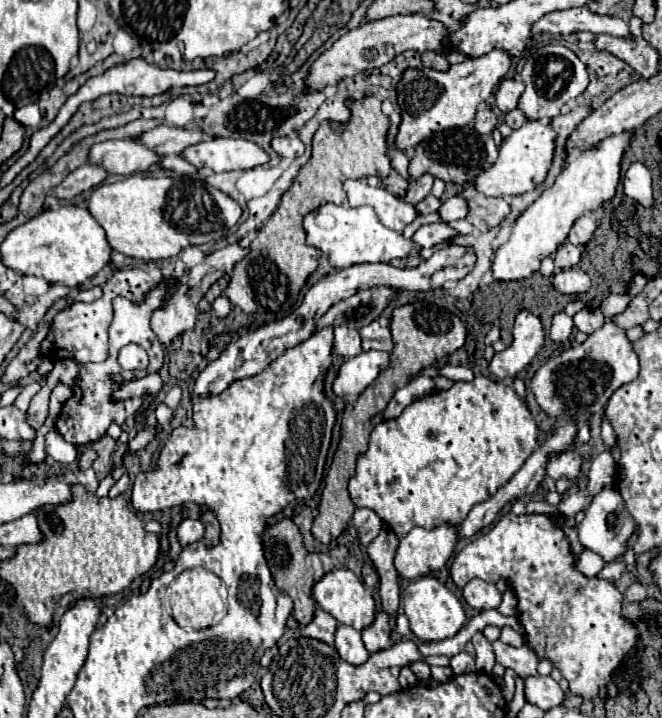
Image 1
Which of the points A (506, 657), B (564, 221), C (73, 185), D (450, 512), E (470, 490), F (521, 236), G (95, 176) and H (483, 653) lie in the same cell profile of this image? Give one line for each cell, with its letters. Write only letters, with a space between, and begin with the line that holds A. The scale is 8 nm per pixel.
A
B F
C G
D E
H

